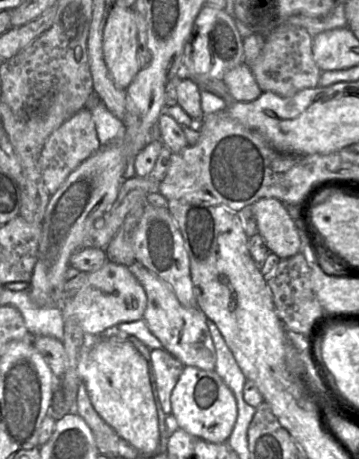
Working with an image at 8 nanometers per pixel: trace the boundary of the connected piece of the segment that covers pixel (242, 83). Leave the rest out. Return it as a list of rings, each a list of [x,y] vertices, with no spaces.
[[[244,62],[226,71],[222,81],[237,102],[251,102],[262,94],[250,68]]]

